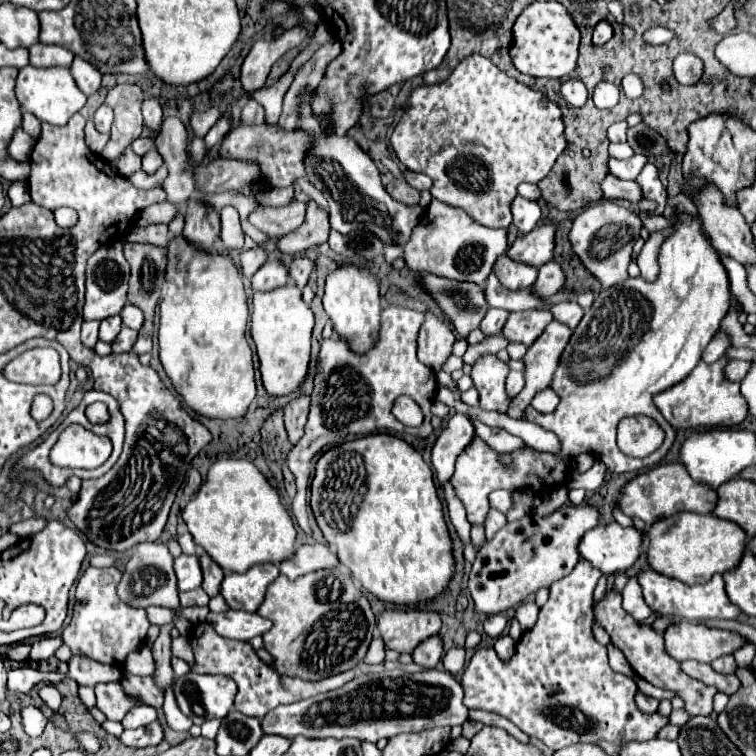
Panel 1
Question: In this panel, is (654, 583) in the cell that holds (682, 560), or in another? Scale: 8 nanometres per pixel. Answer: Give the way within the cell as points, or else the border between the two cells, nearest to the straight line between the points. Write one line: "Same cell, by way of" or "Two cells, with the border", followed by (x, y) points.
Two cells, with the border (651, 568), (668, 578), (675, 578), (689, 585), (706, 584), (706, 582), (712, 579), (714, 574), (723, 575)

